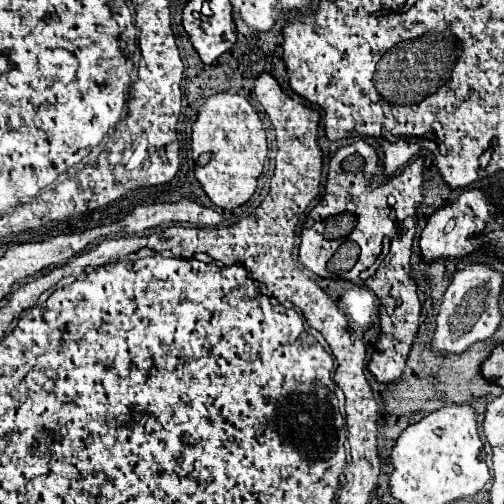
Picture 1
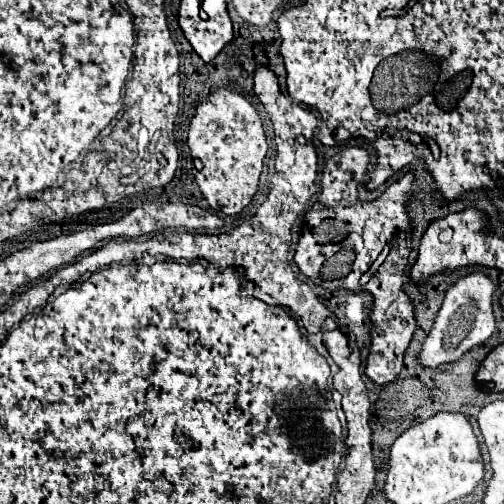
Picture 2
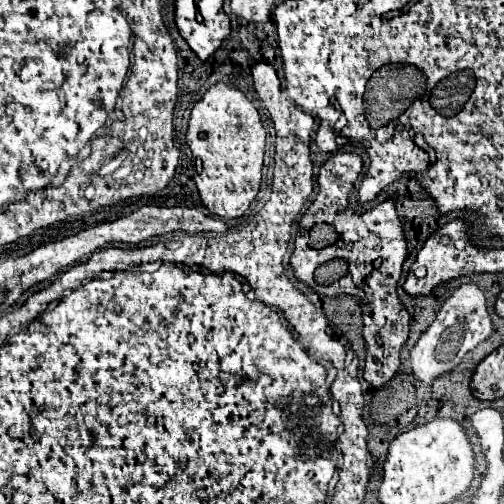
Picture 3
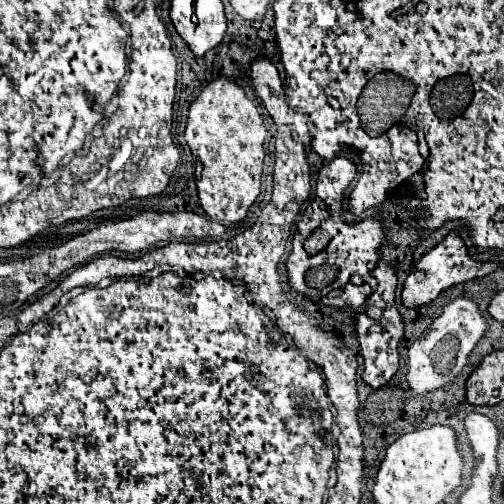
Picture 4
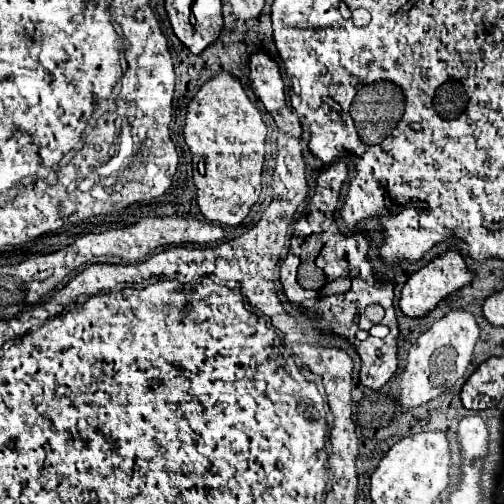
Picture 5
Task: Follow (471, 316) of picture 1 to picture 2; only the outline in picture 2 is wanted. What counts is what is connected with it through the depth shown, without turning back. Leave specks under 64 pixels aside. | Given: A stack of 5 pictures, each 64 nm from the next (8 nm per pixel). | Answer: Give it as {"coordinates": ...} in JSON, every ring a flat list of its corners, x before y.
{"coordinates":[[482,272,468,274,460,278,448,292,442,302,442,308,434,320,432,330,426,334,426,340,420,348,418,354,418,364,424,368,438,368,442,364,456,362,466,354,470,348,476,344,482,344,488,340,496,328,494,312,492,312,492,294,494,294,494,284,488,276]]}

